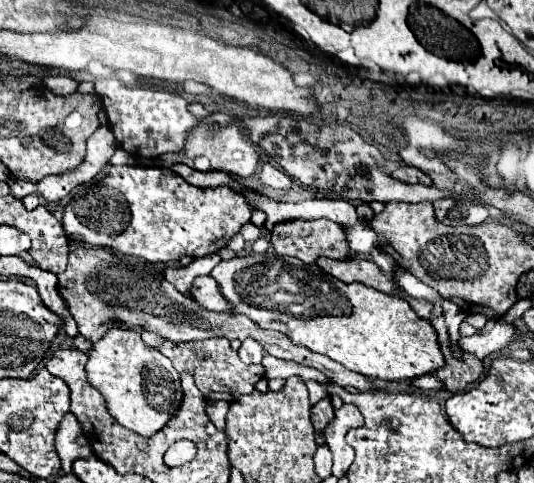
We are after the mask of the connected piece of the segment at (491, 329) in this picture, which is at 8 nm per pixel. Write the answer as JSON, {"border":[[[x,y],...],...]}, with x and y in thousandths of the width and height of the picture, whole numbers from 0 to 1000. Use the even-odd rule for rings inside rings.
{"border":[[[942,658],[916,663],[893,692],[863,698],[860,720],[875,733],[886,733],[890,741],[904,745],[908,737],[953,716],[964,704],[964,679],[961,671],[949,671]]]}

